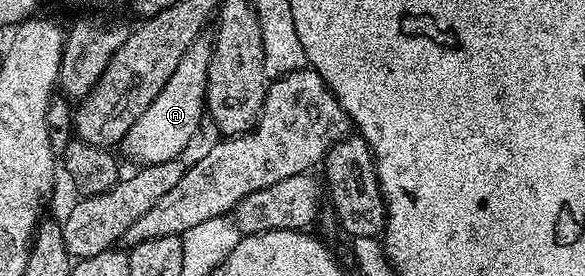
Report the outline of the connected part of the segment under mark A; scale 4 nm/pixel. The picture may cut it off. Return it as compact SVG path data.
M198 38L189 47L187 54L179 58L179 66L175 66L175 74L167 78L163 90L139 118L135 118L135 126L127 130L127 134L121 140L120 151L125 151L129 160L134 160L134 165L144 166L158 164L168 160L176 160L182 154L181 151L193 140L193 135L201 128L201 119L207 116L205 106L205 79L209 73L209 63L213 45L208 39Z

